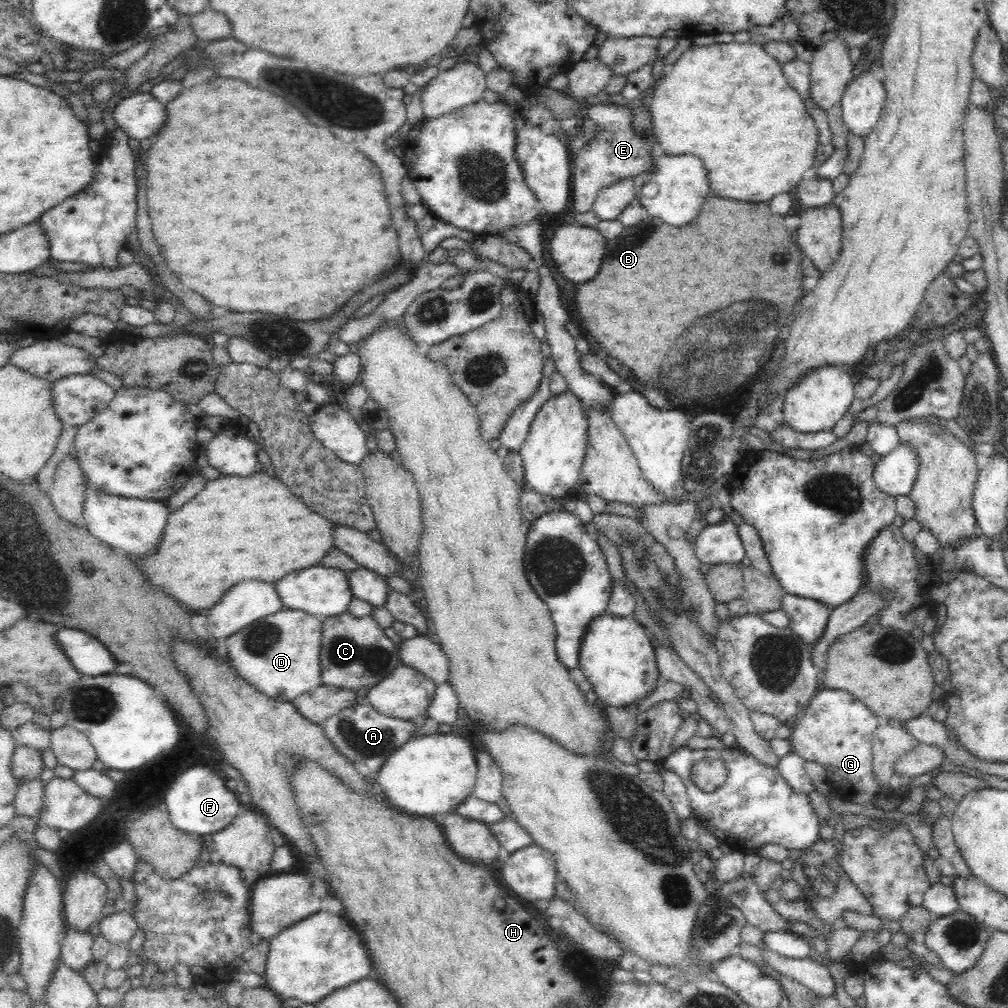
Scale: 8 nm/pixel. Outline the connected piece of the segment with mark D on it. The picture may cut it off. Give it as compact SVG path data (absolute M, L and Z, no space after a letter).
M282 609L265 616L226 638L226 658L235 672L255 690L290 702L321 686L321 624L323 618L304 611Z

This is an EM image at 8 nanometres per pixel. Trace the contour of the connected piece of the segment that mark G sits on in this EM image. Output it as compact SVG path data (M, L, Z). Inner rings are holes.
M821 687L795 722L790 726L788 738L791 748L804 760L824 766L829 786L839 798L862 806L874 806L876 798L905 797L897 795L890 786L881 786L875 778L871 742L881 719L872 714L861 700L845 691Z

